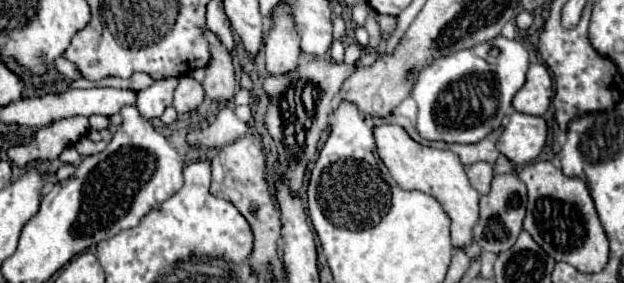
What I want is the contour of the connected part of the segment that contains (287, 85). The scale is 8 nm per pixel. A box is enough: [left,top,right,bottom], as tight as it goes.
[264,60,354,198]

